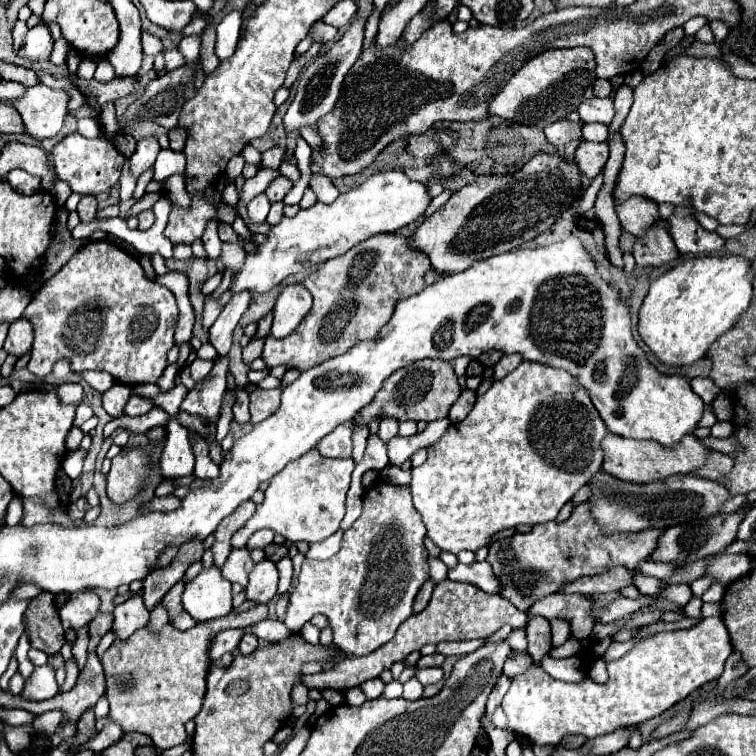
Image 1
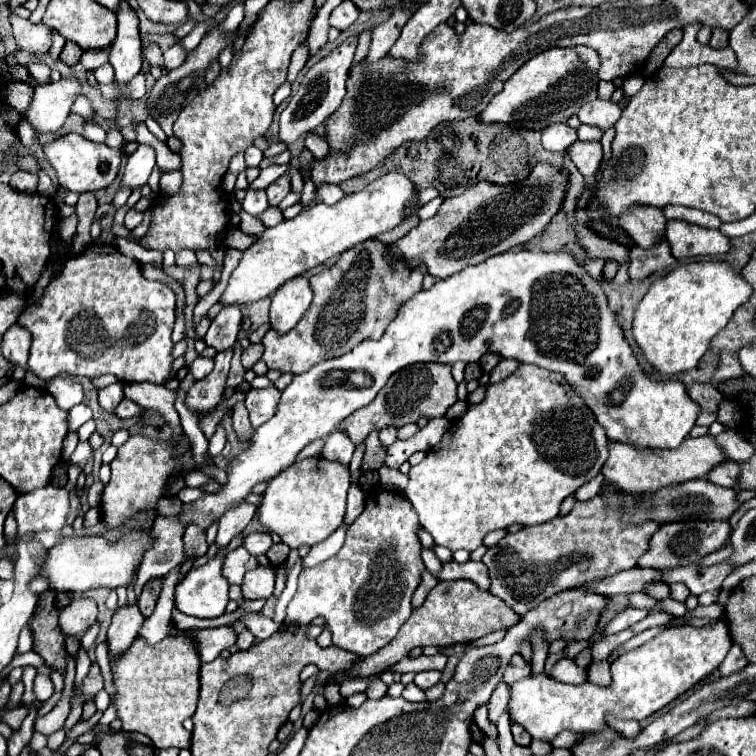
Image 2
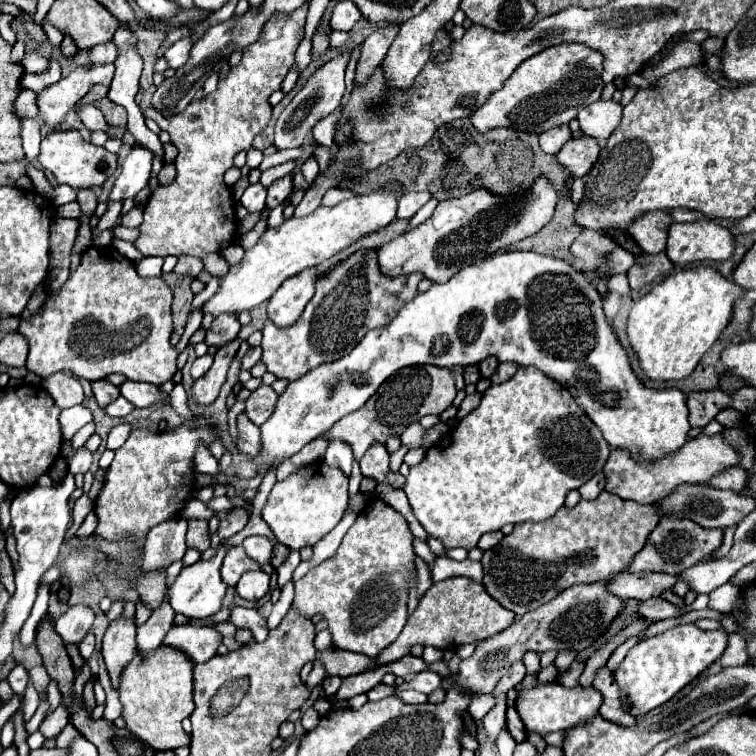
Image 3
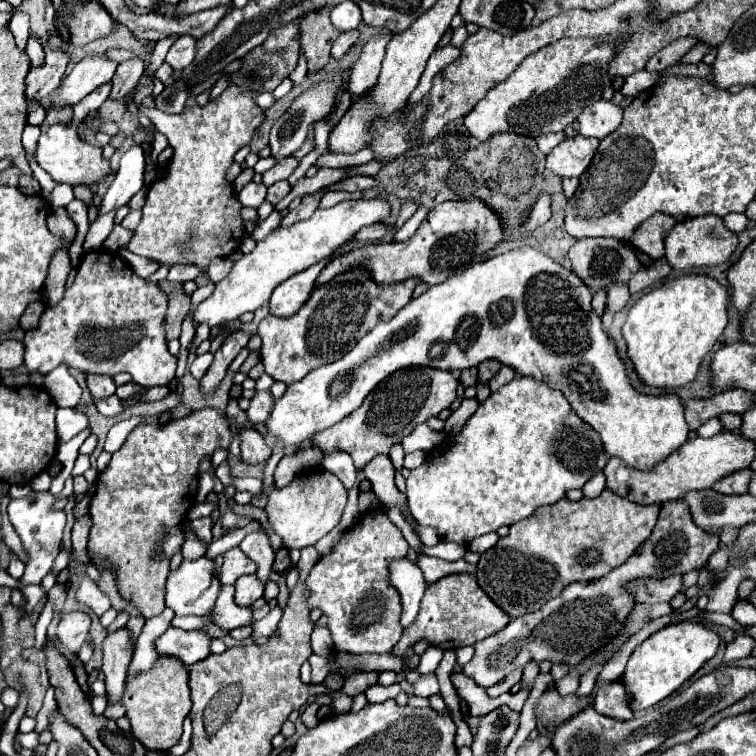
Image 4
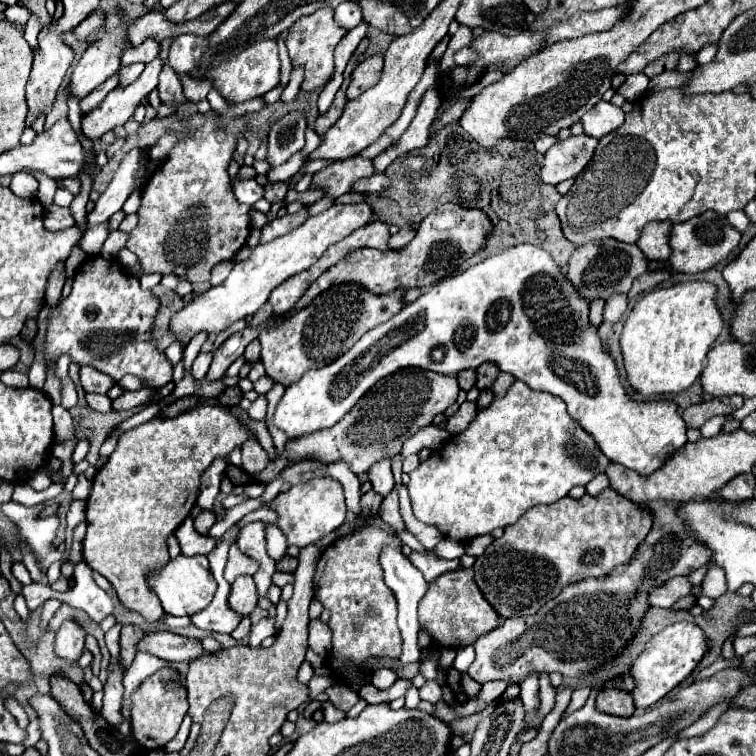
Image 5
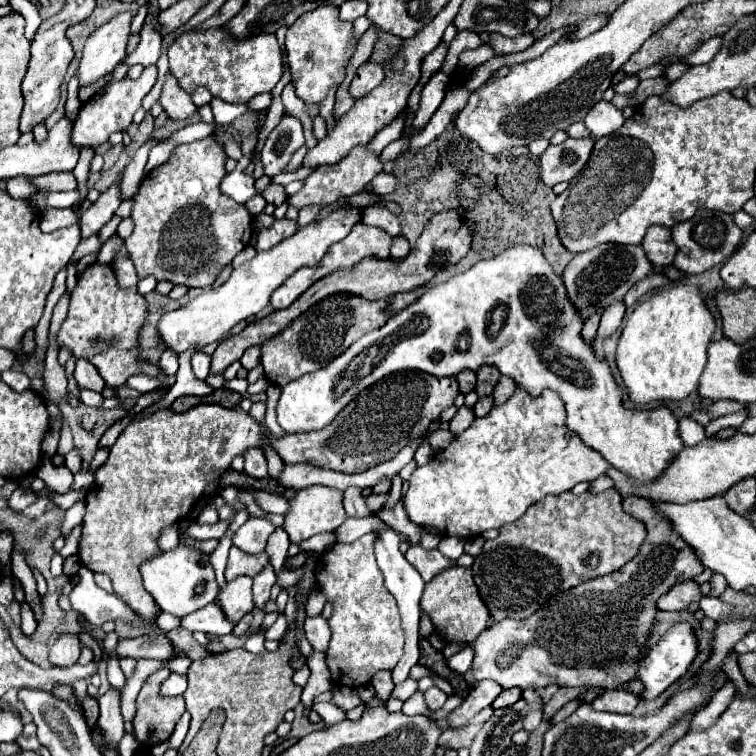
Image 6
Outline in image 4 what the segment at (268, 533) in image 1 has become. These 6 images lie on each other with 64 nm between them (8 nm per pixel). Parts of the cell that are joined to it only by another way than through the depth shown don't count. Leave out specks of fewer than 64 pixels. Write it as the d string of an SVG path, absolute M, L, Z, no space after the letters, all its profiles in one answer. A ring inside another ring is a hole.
M253 532L248 534L242 544L240 544L242 552L256 562L258 572L256 576L260 576L260 580L268 580L268 574L272 572L272 562L274 562L274 550L270 546L270 540L263 532Z

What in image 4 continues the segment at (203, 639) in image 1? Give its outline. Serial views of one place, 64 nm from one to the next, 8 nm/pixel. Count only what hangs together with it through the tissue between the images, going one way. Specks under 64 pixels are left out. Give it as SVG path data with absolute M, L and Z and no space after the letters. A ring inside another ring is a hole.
M158 656L148 672L140 672L126 680L126 690L122 696L126 706L126 718L130 720L132 734L152 750L166 752L180 742L182 722L192 708L188 670L174 656Z

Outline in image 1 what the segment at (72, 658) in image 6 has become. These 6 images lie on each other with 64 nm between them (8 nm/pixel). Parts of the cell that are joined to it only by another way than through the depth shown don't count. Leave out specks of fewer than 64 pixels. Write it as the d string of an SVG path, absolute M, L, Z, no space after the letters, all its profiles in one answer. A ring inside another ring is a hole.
M82 590L68 598L68 602L60 608L60 620L64 624L64 630L68 628L82 628L92 622L92 618L98 614L100 598L94 590Z

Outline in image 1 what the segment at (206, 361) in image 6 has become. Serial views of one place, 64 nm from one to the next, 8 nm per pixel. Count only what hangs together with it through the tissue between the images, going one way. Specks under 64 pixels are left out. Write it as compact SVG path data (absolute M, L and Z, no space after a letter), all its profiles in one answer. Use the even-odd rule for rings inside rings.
M196 358L196 360L190 364L190 376L192 376L192 380L194 380L194 382L204 380L204 378L210 374L212 366L214 366L212 360L200 360L200 358Z

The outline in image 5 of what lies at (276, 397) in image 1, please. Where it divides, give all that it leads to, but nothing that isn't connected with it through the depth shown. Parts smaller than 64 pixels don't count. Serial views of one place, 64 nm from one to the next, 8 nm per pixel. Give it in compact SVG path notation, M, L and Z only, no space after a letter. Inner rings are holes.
M262 394L262 396L258 396L258 398L252 402L252 406L250 406L250 410L248 410L248 416L250 416L252 420L264 420L264 418L266 418L266 408L268 408L268 400L266 400L266 396Z

